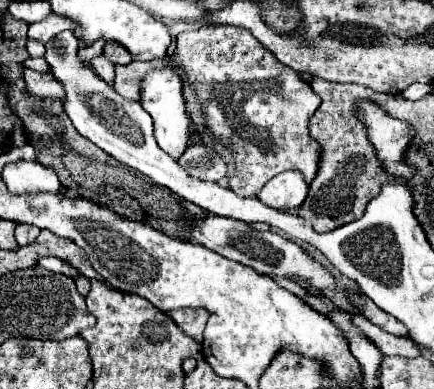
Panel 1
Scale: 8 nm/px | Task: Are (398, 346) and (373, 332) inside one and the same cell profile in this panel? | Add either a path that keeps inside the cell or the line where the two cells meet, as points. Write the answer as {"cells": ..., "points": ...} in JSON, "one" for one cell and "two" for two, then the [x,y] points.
{"cells":"one","points":[[386,337]]}

